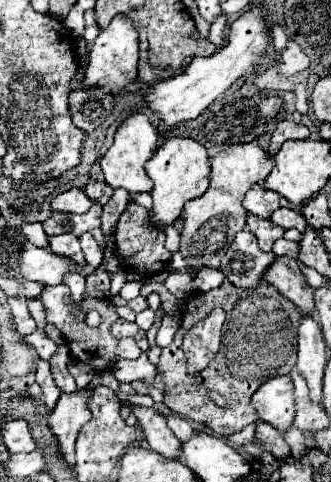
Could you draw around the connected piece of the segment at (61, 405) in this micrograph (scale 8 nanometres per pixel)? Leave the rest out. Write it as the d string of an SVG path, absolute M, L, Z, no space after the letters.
M81 388L71 394L63 394L57 400L53 414L49 416L51 430L59 440L61 454L69 466L75 464L77 432L83 424L89 422L89 396L93 396L91 388Z

